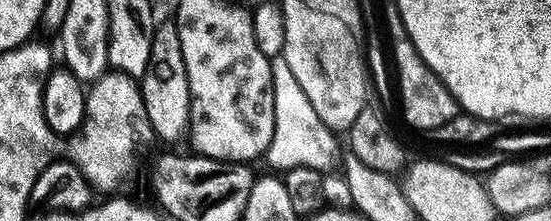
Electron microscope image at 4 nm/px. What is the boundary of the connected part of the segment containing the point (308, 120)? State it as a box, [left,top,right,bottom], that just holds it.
[265,57,340,173]

